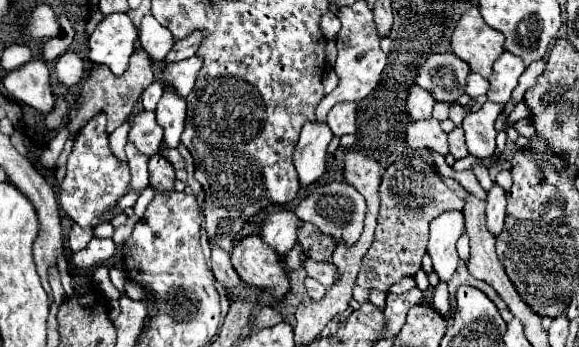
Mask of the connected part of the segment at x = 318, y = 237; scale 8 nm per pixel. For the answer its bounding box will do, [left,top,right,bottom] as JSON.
[299,222,335,262]

